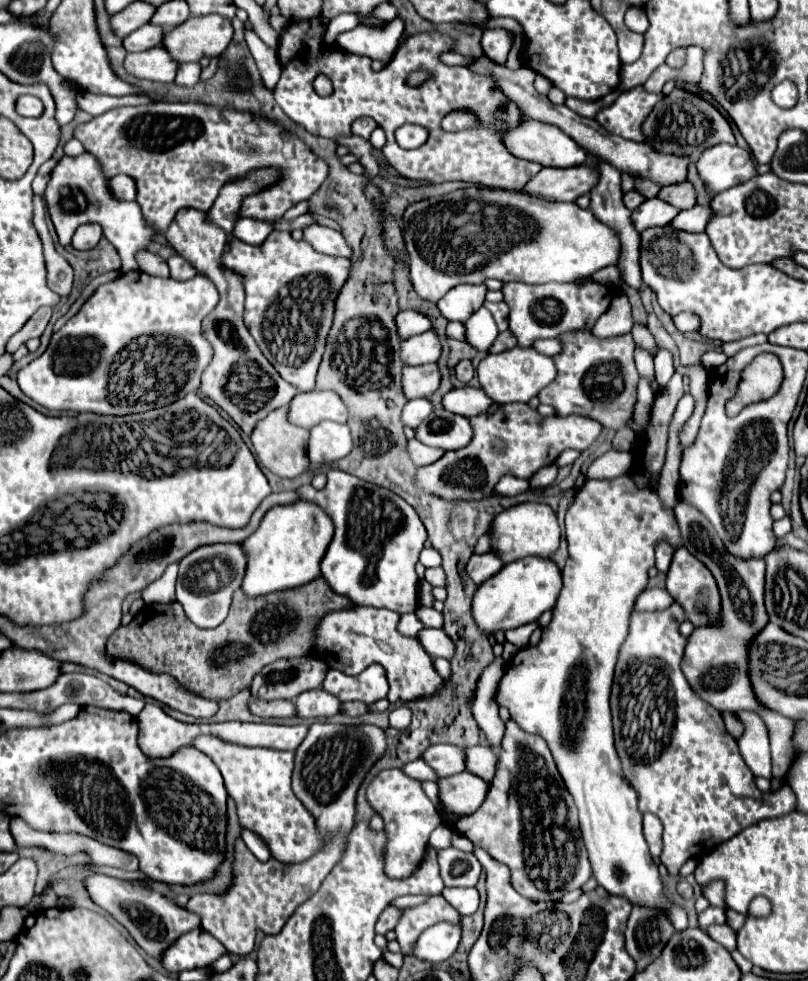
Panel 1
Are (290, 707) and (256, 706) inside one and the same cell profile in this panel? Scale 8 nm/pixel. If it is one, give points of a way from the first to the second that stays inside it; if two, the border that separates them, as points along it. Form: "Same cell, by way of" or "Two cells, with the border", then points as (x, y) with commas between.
Same cell, by way of (272, 709)

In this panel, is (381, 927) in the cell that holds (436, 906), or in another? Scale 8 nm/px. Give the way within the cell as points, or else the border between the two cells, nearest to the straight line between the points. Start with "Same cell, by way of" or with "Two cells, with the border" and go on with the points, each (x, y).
Two cells, with the border (395, 931), (396, 926), (399, 924), (400, 918), (403, 916), (404, 909)

